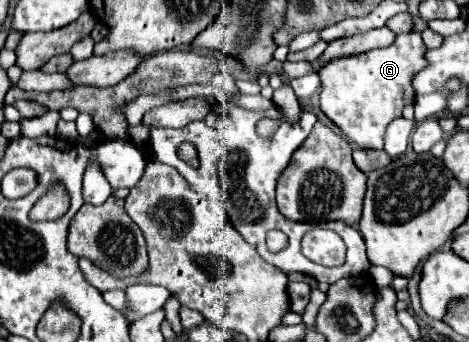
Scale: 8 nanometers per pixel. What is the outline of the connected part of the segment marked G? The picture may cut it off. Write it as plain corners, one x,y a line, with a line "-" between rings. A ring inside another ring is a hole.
418,32
400,34
394,44
382,50
370,50
358,56
346,56
342,60
332,60
330,64
322,64
324,68
318,70
322,80
322,92
320,92
320,108
322,112
344,132
348,140
358,144
360,148
374,148
380,150
384,146
384,132
386,126
402,116
402,108
410,102
414,102
414,90
412,90
412,78
426,68
426,46
422,42
422,36

